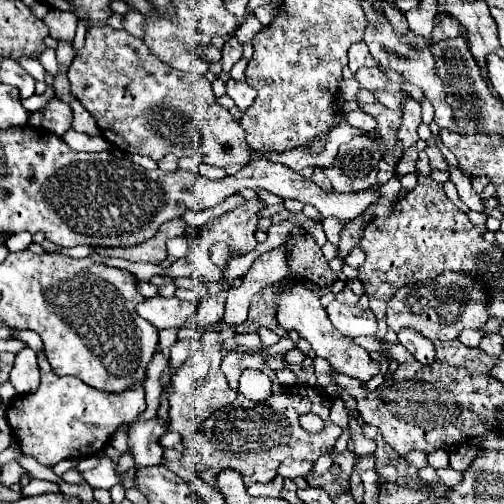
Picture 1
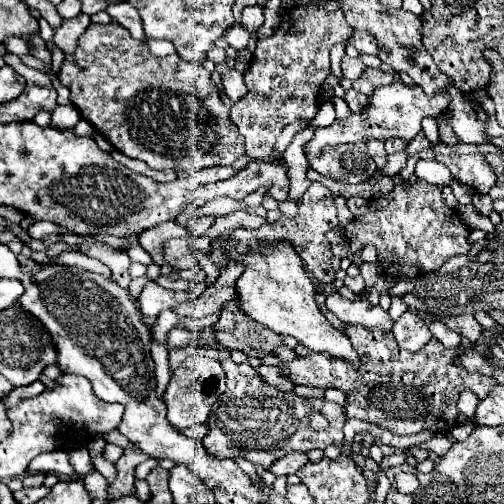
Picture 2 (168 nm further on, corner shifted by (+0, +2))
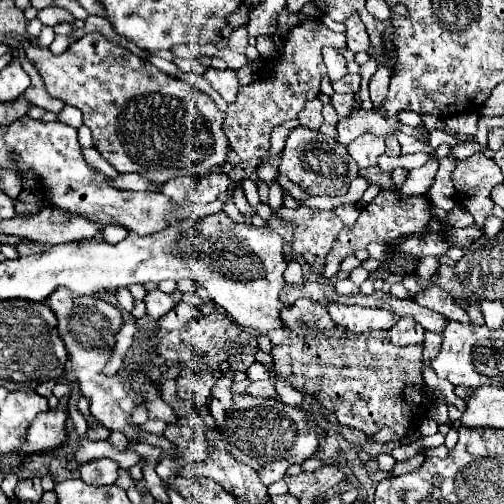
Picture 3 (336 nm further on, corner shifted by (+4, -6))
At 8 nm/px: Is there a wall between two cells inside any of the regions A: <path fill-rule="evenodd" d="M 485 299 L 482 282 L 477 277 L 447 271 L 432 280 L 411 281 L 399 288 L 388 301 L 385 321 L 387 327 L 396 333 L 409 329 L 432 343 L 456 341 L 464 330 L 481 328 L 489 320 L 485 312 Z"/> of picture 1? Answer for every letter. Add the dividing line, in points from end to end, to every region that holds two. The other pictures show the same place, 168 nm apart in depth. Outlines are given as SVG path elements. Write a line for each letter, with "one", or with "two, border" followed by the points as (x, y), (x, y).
A: one

